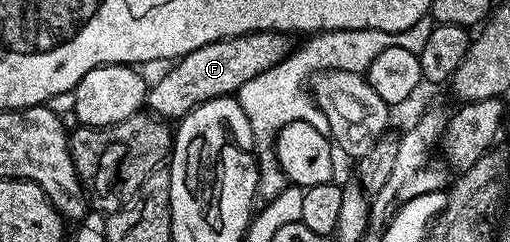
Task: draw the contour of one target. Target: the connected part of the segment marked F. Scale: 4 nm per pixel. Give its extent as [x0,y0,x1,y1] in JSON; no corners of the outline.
[148,33,291,123]

